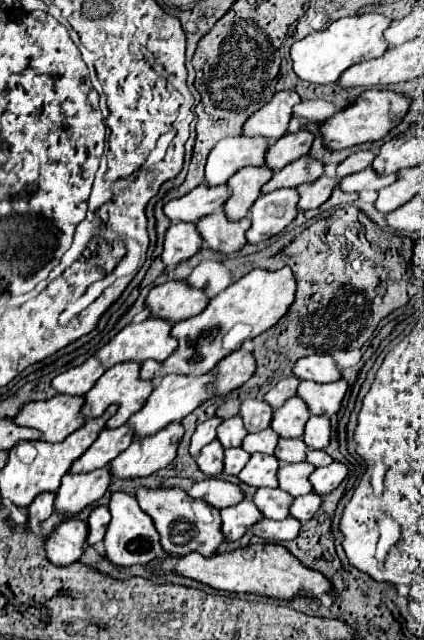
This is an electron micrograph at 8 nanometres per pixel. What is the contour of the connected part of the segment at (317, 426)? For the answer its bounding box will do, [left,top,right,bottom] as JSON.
[302,416,330,450]

